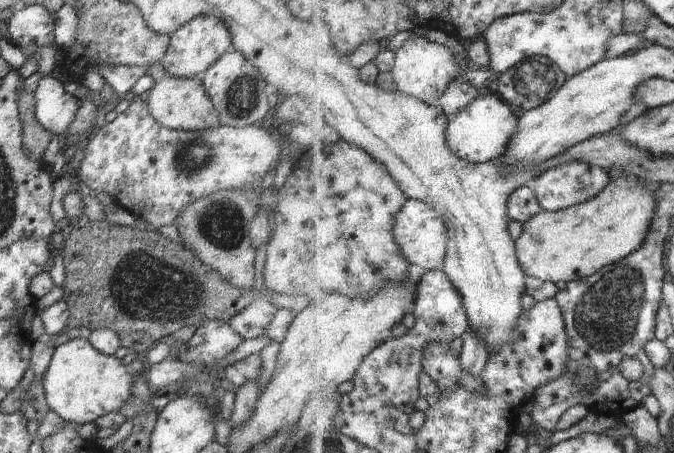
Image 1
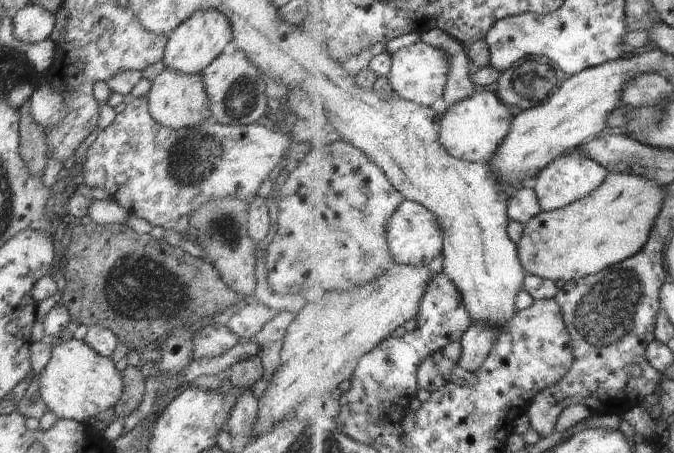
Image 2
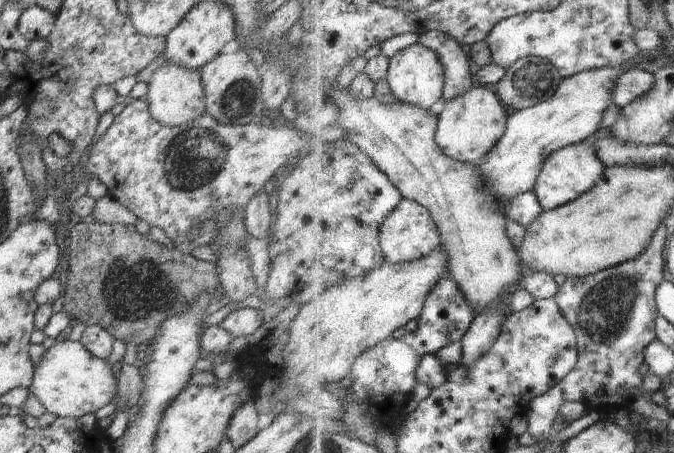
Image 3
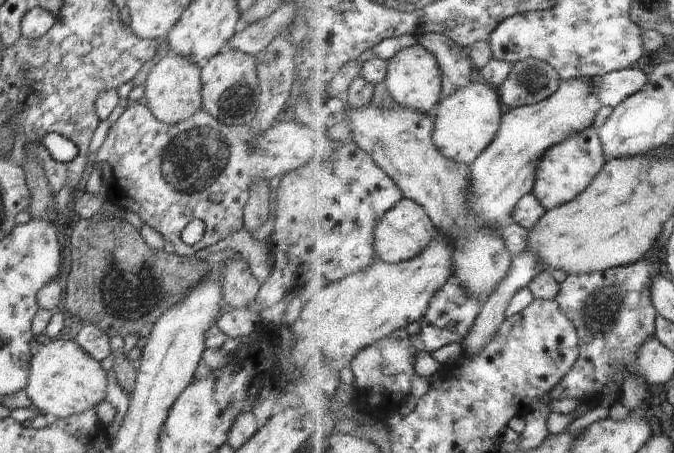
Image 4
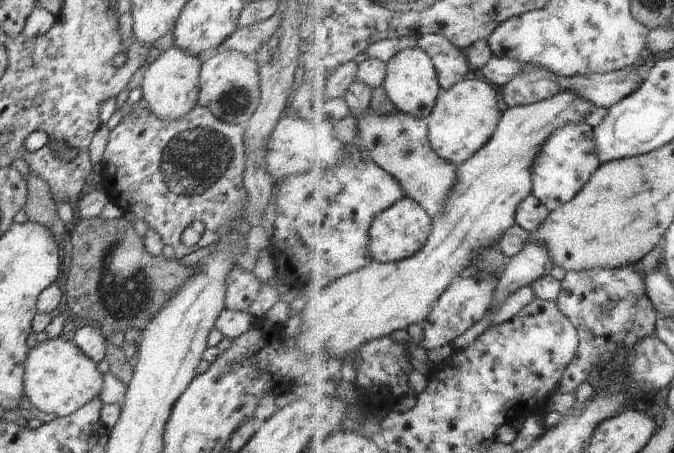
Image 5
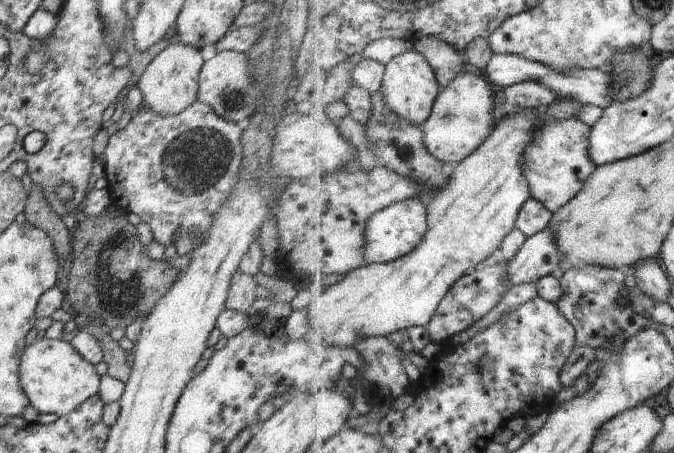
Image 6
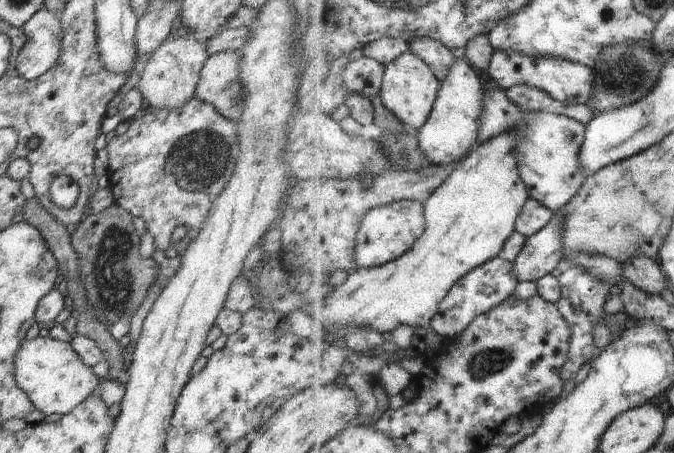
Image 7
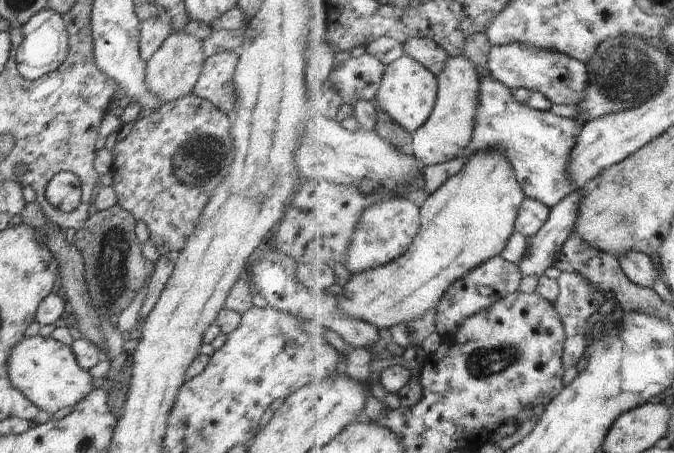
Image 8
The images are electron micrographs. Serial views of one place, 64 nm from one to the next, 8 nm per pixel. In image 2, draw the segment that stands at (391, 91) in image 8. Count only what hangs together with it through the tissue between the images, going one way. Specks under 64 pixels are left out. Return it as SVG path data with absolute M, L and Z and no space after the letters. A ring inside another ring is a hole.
M420 40L393 54L393 72L389 76L398 96L424 106L434 106L445 97L450 71L449 54L444 49Z

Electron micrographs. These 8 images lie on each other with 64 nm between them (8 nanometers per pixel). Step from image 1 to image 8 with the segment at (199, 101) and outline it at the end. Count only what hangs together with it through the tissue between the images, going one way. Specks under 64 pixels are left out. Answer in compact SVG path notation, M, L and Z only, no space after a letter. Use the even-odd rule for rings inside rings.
M179 30L168 35L162 46L145 62L147 89L161 102L171 103L193 94L193 88L201 73L204 61L203 43Z

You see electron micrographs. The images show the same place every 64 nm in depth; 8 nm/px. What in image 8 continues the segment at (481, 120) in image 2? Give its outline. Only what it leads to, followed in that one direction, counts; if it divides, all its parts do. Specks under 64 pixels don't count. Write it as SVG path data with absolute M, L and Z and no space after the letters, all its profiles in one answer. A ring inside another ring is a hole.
M465 54L450 57L447 67L439 74L439 97L433 116L413 133L411 153L426 165L454 161L466 150L475 137L481 106L481 81L474 64Z

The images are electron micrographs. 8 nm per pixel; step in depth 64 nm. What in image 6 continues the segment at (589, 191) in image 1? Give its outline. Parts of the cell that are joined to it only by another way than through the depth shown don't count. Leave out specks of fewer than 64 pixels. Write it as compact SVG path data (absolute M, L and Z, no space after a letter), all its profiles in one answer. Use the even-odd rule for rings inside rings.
M563 119L544 124L525 154L525 171L533 196L555 213L573 201L597 172L599 166L591 157L592 133L593 128L580 119Z

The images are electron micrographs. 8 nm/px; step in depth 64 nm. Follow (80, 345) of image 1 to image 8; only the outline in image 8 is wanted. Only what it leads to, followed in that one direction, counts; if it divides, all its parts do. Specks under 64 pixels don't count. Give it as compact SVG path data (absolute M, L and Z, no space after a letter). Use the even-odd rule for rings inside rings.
M38 334L30 338L24 337L10 351L8 368L12 386L38 408L52 414L78 404L94 388L93 377L78 364L71 346L51 336L42 337Z

